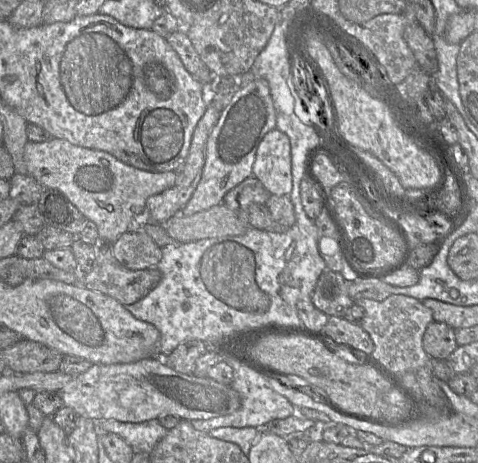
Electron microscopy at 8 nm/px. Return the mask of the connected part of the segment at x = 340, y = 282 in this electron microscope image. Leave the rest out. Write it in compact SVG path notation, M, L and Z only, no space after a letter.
M325 269L311 295L314 306L327 316L343 317L354 301L347 293L347 281L341 273Z

